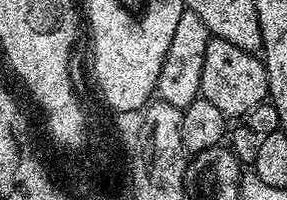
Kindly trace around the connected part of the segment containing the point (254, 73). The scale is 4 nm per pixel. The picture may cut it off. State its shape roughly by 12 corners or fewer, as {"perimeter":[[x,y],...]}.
{"perimeter":[[213,37],[200,96],[226,119],[266,104],[264,60]]}

